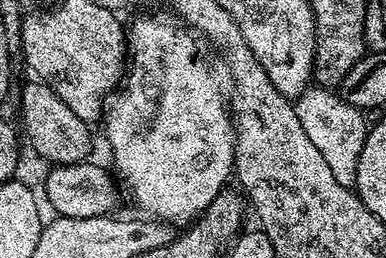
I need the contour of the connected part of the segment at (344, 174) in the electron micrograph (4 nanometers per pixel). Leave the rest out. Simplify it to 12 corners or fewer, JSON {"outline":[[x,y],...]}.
{"outline":[[312,86],[298,122],[334,178],[352,188],[370,124],[335,91]]}

